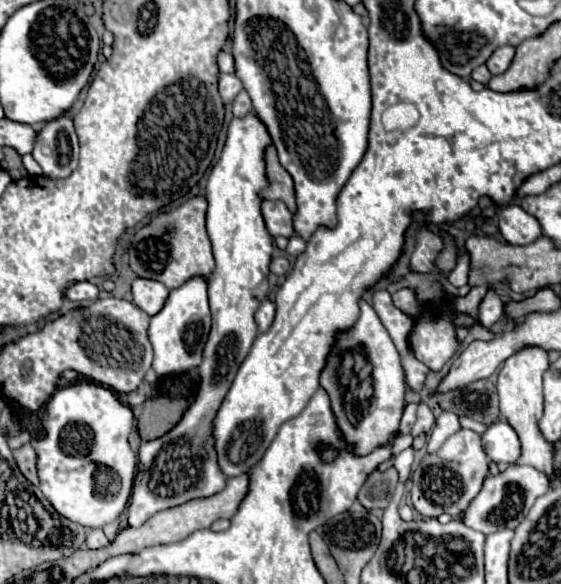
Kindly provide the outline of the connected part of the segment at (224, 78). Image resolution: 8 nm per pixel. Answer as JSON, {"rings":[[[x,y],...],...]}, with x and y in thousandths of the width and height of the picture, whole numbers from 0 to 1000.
{"rings":[[[394,127],[390,130],[390,158],[394,158],[401,182],[408,182],[430,154],[433,154],[433,140],[419,127]]]}

